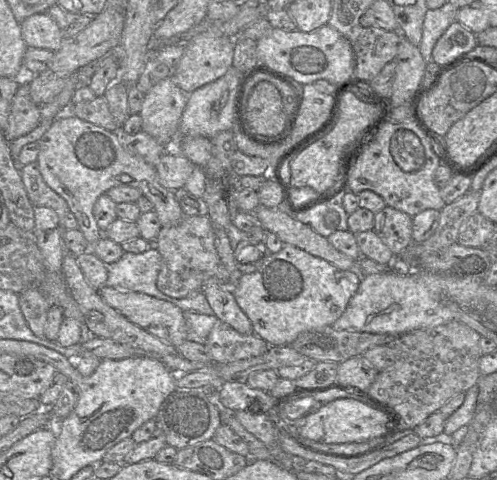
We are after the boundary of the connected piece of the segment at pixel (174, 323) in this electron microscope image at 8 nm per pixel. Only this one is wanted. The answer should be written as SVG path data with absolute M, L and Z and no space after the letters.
M103 286L97 290L106 304L121 313L128 321L160 340L177 347L186 340L186 322L183 311L171 302L141 292L132 292Z

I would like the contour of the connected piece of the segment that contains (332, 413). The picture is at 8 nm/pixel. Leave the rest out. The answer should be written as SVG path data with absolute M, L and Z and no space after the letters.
M352 398L333 400L316 412L303 419L303 425L298 430L298 438L313 440L320 443L362 443L383 434L386 430L386 415L362 401Z

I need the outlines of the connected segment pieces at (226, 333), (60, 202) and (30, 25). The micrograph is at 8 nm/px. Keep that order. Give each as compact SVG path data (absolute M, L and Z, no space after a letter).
M219 319L211 329L204 345L213 363L230 363L257 357L270 347L255 333L241 334Z
M36 161L20 166L20 175L32 205L48 207L56 212L63 238L66 230L63 227L64 218L70 212L67 202L44 182Z
M33 14L20 23L27 47L57 51L64 39L56 22L47 14Z

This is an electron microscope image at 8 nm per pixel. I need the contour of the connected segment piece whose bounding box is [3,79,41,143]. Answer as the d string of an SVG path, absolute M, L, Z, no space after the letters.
M29 81L19 83L17 92L11 101L8 116L8 127L3 133L10 143L13 140L31 132L41 122L40 107L31 99L29 94Z

